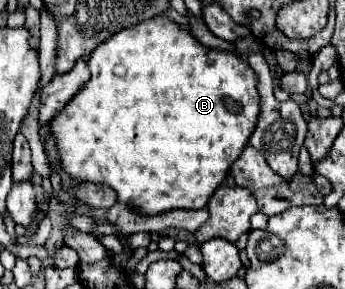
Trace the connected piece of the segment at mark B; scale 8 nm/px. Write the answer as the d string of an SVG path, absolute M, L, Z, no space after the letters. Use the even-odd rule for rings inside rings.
M156 17L156 19L148 19L144 23L138 23L134 27L128 27L124 31L118 31L104 45L96 47L96 51L92 51L92 55L88 59L88 69L90 69L88 83L66 103L64 111L60 111L60 115L54 115L54 119L50 121L50 131L54 137L56 149L60 153L60 157L58 157L60 167L76 181L80 179L80 181L92 181L98 185L112 187L118 195L118 203L128 205L130 209L134 209L140 215L158 215L158 213L166 213L172 209L202 209L202 207L206 207L212 193L224 181L230 165L240 157L240 153L258 121L258 113L260 113L258 89L256 89L258 81L256 81L256 75L250 69L250 65L246 65L234 53L204 47L184 27L170 21L168 17Z

